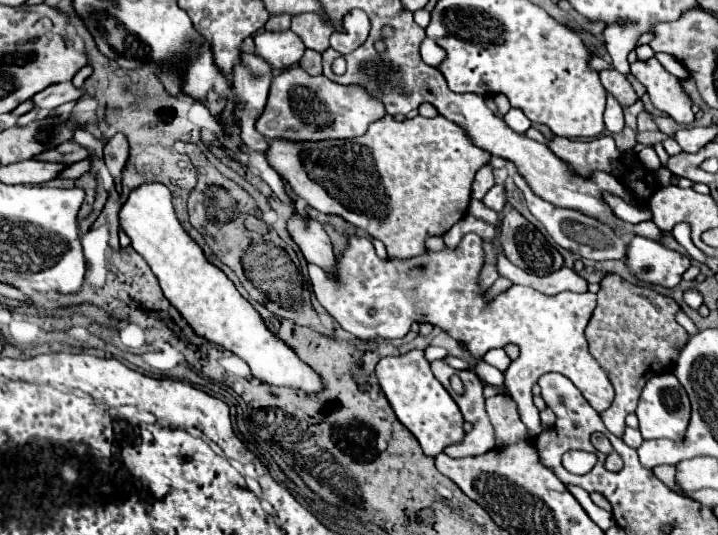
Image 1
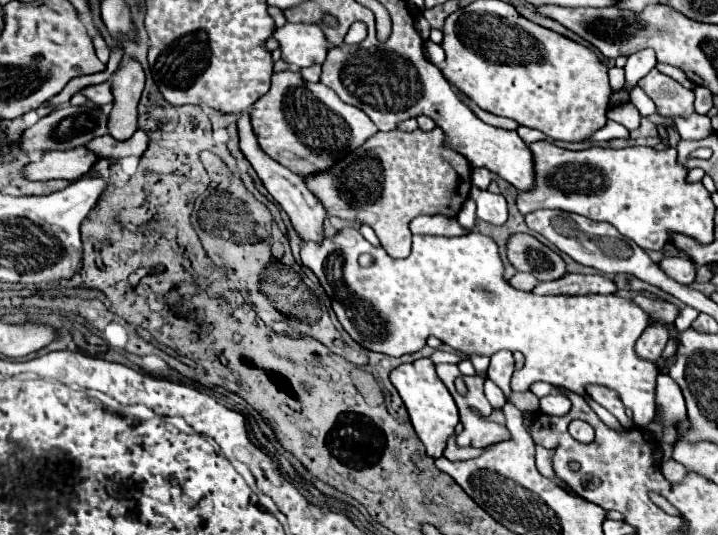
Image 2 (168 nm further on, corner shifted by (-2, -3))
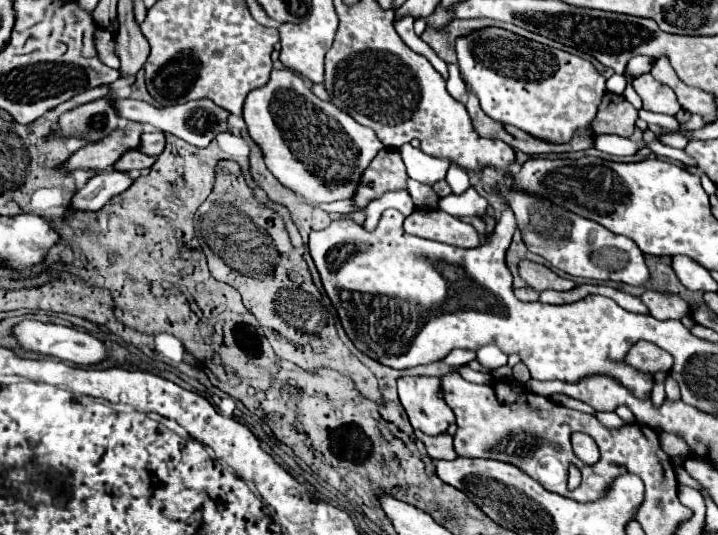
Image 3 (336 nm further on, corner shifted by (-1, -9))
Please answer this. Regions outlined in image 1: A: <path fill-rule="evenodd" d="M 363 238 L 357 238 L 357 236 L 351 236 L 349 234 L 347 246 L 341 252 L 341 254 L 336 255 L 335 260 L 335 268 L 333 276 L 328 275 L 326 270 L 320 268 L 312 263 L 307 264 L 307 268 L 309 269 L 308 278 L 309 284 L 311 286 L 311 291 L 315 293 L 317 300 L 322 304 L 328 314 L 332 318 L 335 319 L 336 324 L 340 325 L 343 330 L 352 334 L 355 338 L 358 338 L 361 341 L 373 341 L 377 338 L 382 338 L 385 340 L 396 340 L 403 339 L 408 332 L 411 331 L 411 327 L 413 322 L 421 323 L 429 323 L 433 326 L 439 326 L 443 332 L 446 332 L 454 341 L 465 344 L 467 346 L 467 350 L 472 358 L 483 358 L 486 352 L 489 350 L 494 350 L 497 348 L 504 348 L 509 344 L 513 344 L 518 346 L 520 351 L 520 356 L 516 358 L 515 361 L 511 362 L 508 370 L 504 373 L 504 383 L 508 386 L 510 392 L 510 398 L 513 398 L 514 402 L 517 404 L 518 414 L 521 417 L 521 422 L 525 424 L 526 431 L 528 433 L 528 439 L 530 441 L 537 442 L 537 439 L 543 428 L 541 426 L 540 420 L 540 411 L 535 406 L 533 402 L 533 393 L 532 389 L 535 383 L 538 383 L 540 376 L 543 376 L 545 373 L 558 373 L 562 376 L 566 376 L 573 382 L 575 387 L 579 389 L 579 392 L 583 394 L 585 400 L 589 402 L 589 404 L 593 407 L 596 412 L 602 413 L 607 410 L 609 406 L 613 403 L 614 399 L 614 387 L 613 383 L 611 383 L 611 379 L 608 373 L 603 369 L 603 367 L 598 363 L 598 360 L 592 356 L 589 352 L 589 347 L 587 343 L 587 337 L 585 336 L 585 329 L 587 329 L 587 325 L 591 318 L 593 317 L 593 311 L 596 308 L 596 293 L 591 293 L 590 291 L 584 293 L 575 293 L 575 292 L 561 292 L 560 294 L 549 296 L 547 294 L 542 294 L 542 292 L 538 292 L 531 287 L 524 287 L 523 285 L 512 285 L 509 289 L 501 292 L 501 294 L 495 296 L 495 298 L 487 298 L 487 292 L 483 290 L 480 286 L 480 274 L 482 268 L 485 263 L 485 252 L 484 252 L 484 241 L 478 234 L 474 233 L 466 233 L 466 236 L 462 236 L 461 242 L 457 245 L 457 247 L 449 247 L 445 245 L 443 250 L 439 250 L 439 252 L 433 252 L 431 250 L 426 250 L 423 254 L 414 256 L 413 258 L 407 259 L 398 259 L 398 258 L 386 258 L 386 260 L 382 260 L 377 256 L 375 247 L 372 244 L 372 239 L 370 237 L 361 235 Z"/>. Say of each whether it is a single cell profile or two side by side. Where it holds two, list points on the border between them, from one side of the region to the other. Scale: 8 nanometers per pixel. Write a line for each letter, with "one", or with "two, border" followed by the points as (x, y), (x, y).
A: one

